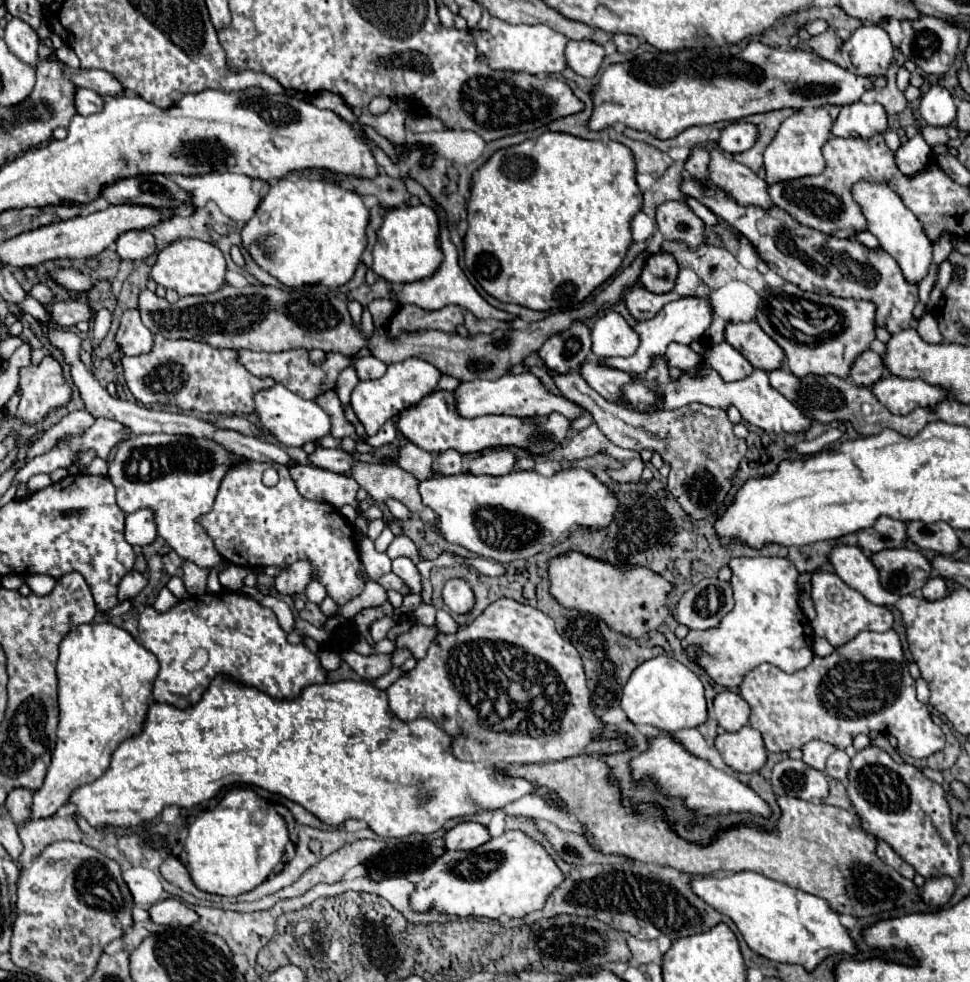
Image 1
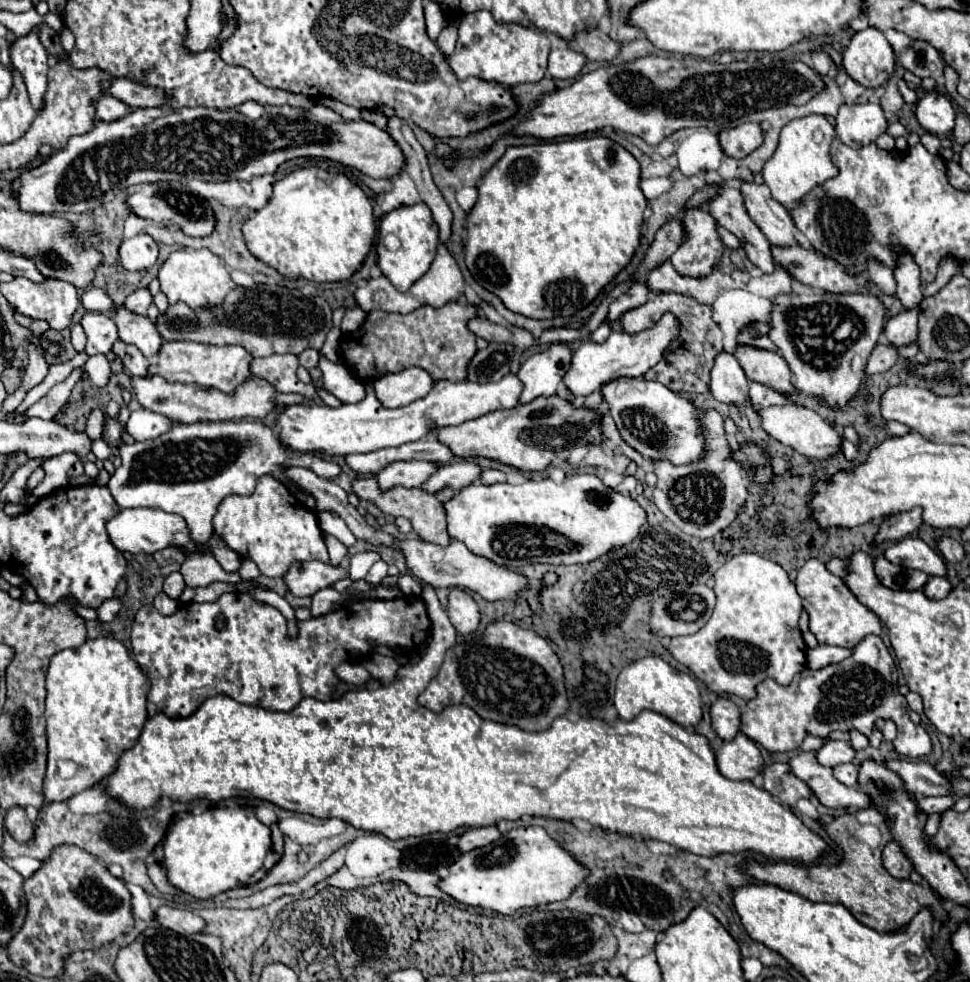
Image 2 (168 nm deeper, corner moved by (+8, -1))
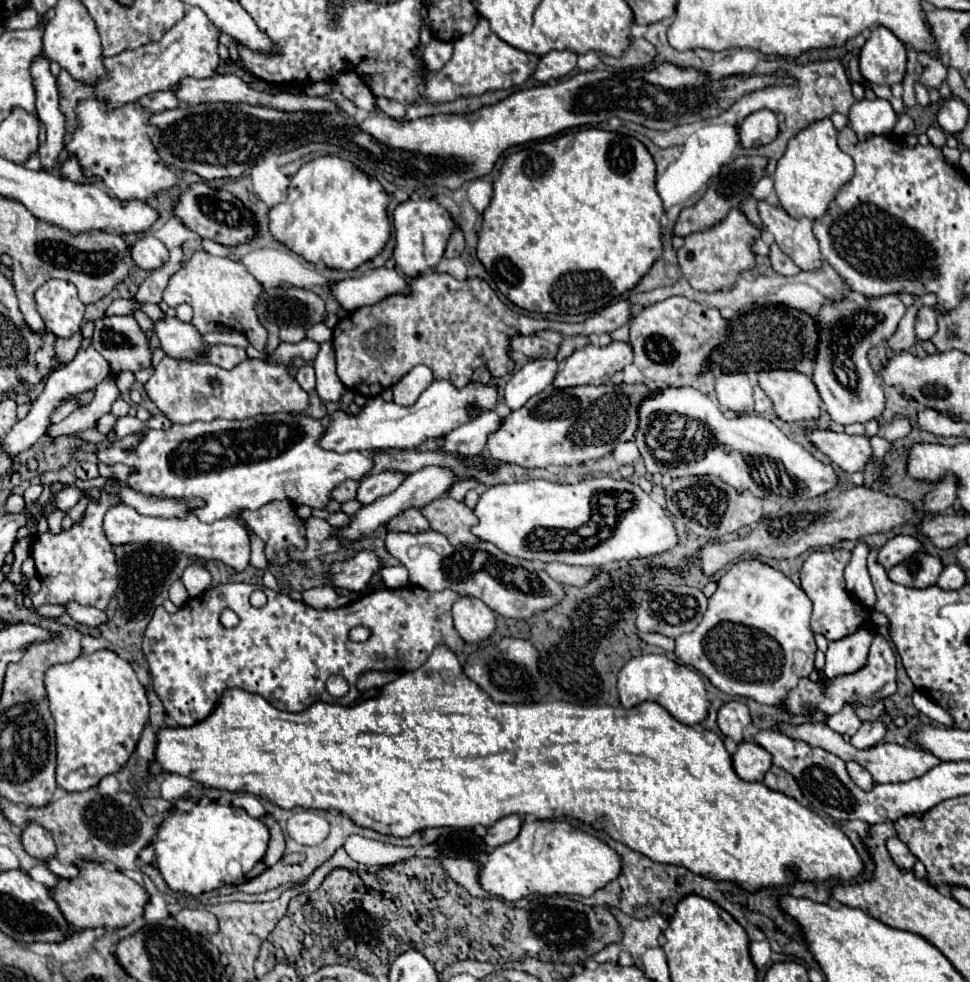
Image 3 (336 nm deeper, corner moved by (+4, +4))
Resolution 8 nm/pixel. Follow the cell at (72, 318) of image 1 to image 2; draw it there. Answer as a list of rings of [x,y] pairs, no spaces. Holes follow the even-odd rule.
[[[84,313],[80,325],[84,327],[88,335],[86,343],[86,353],[96,355],[96,353],[108,353],[112,349],[112,343],[118,339],[116,333],[116,323],[112,317],[104,313]]]

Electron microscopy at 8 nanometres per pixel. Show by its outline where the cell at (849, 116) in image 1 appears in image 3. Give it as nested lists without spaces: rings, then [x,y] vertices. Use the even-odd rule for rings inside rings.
[[[860,100],[850,108],[850,126],[858,134],[858,138],[866,140],[870,136],[892,134],[892,128],[898,120],[892,104],[888,100]]]

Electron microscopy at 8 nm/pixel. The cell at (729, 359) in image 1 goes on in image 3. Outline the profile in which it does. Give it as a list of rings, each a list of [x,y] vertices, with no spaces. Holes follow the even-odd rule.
[[[720,374],[716,380],[718,402],[738,414],[750,414],[754,410],[752,384],[746,374]]]

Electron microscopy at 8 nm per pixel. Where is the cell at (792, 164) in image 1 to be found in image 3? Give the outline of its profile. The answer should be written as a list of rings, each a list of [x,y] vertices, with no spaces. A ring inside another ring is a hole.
[[[824,118],[822,122],[810,124],[806,130],[802,130],[802,134],[792,138],[784,156],[780,158],[774,172],[774,184],[782,208],[792,218],[822,218],[840,188],[852,180],[854,160],[838,148],[836,138],[838,130],[830,122],[830,118]]]

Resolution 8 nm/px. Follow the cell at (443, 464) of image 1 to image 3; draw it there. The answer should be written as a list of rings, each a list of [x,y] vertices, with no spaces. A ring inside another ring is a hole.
[[[382,472],[382,474],[376,474],[376,476],[370,474],[370,476],[360,480],[356,500],[360,504],[370,504],[376,498],[394,492],[404,478],[406,478],[404,474],[394,474],[394,472]]]

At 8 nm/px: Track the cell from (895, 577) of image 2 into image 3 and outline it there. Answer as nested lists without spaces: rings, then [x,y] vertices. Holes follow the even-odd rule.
[[[918,552],[904,560],[902,564],[894,566],[888,576],[892,582],[910,586],[910,588],[928,588],[934,586],[940,572],[944,570],[942,560],[938,556],[932,556],[928,552]]]

